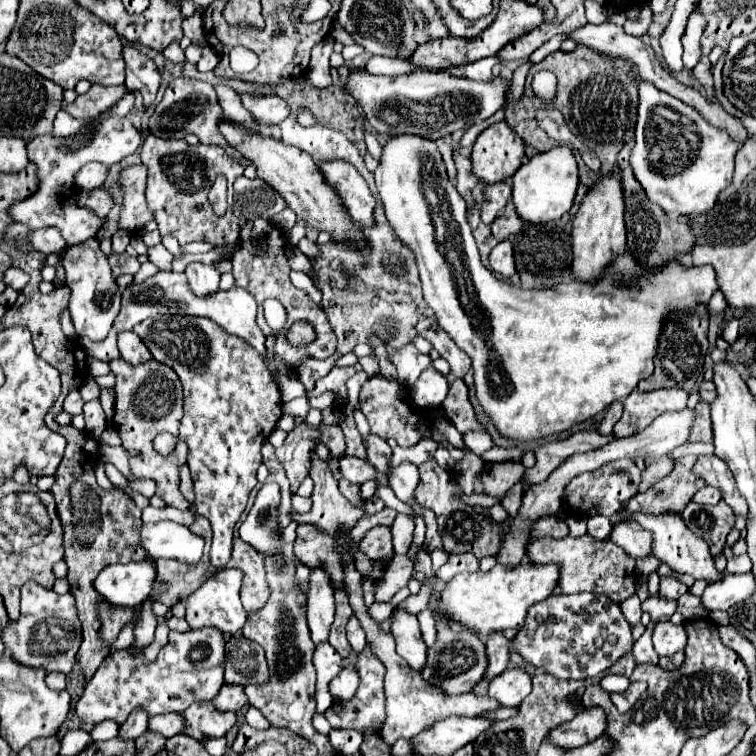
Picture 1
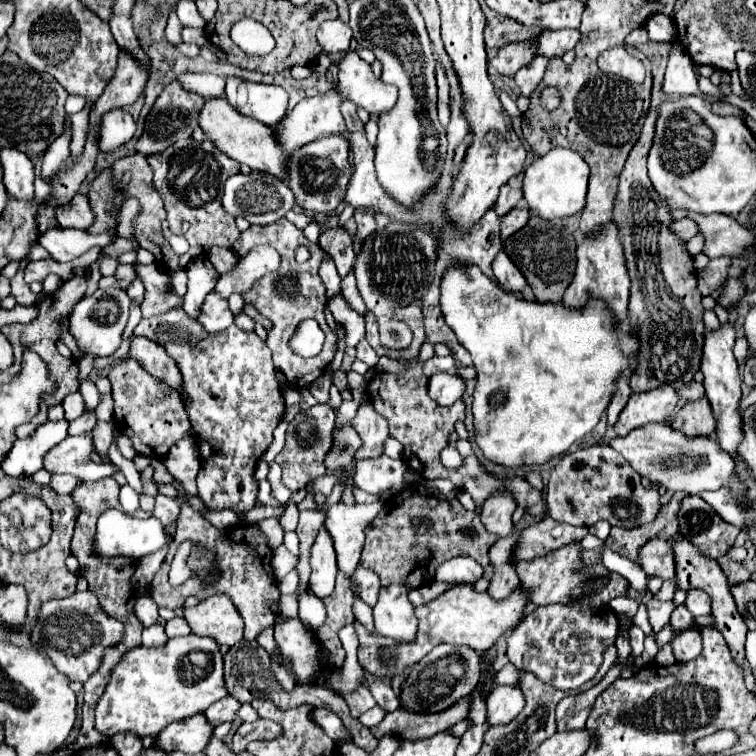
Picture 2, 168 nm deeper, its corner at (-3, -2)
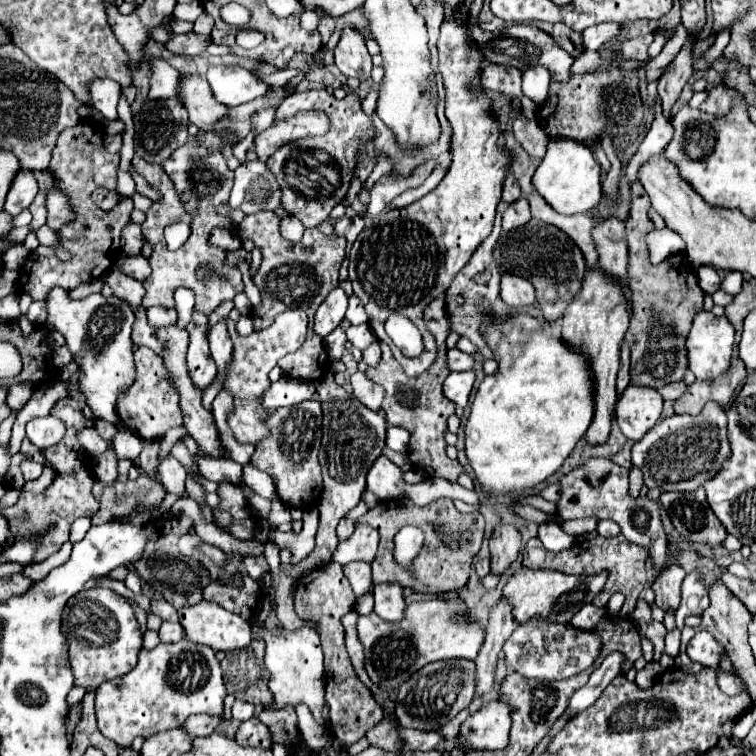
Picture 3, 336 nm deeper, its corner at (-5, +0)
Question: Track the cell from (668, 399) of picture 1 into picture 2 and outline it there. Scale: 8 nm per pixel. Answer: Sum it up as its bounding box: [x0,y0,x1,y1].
[614,387,678,435]

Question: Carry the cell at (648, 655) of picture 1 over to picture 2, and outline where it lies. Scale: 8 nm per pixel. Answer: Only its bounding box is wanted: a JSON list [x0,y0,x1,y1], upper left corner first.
[556,655,634,731]

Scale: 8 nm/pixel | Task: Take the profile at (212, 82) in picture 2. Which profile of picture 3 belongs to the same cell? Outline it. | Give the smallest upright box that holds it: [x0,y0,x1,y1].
[148,57,180,99]

